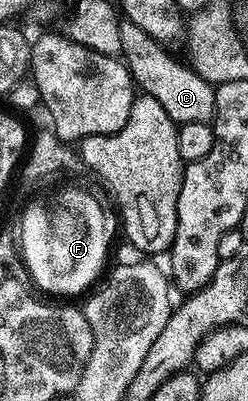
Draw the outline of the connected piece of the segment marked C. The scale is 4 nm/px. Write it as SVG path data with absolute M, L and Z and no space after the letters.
M123 19L119 23L120 38L122 39L121 59L124 61L126 69L134 79L135 85L145 95L156 98L160 106L164 106L168 118L172 118L174 124L187 124L188 122L211 123L214 118L214 107L216 98L214 97L215 85L208 83L200 74L194 71L193 67L180 64L173 60L165 52L163 45L157 40L151 39L140 26L136 26L131 20Z

